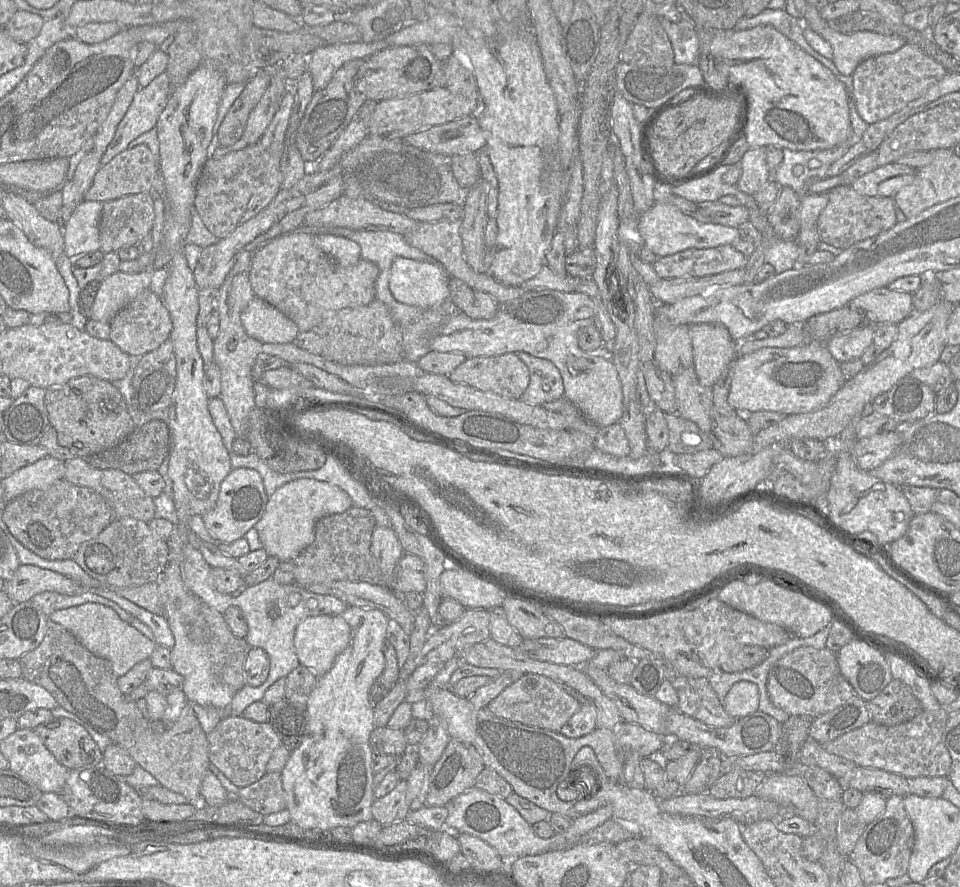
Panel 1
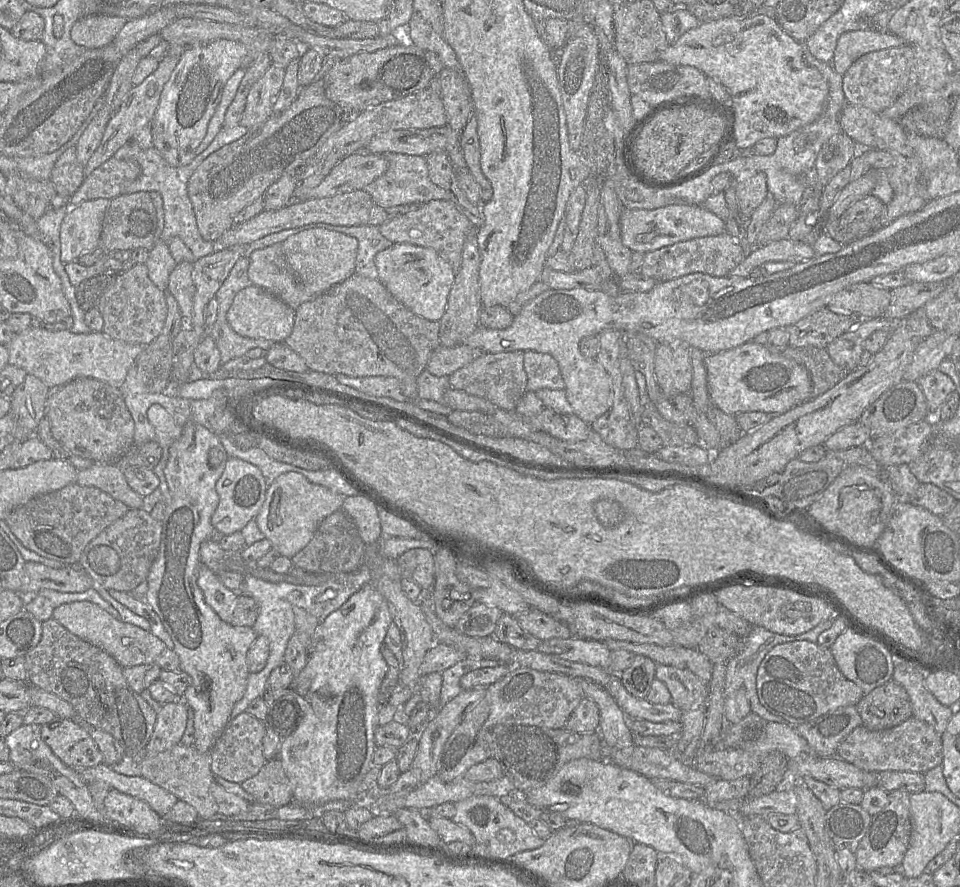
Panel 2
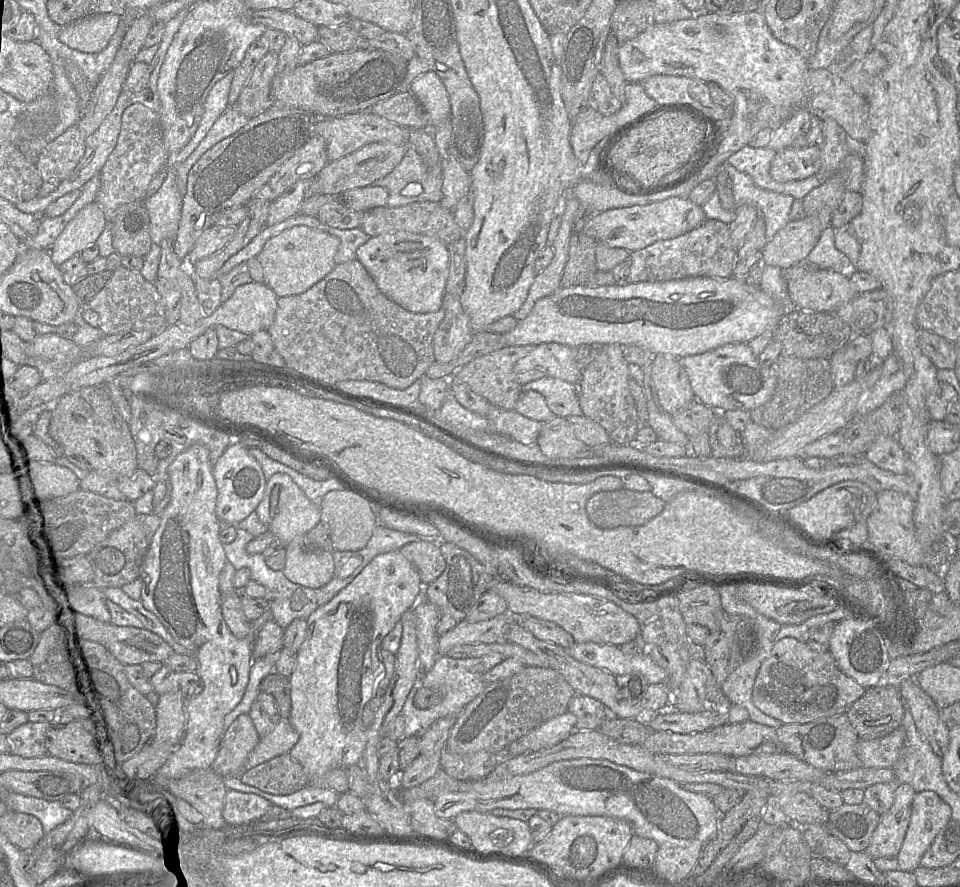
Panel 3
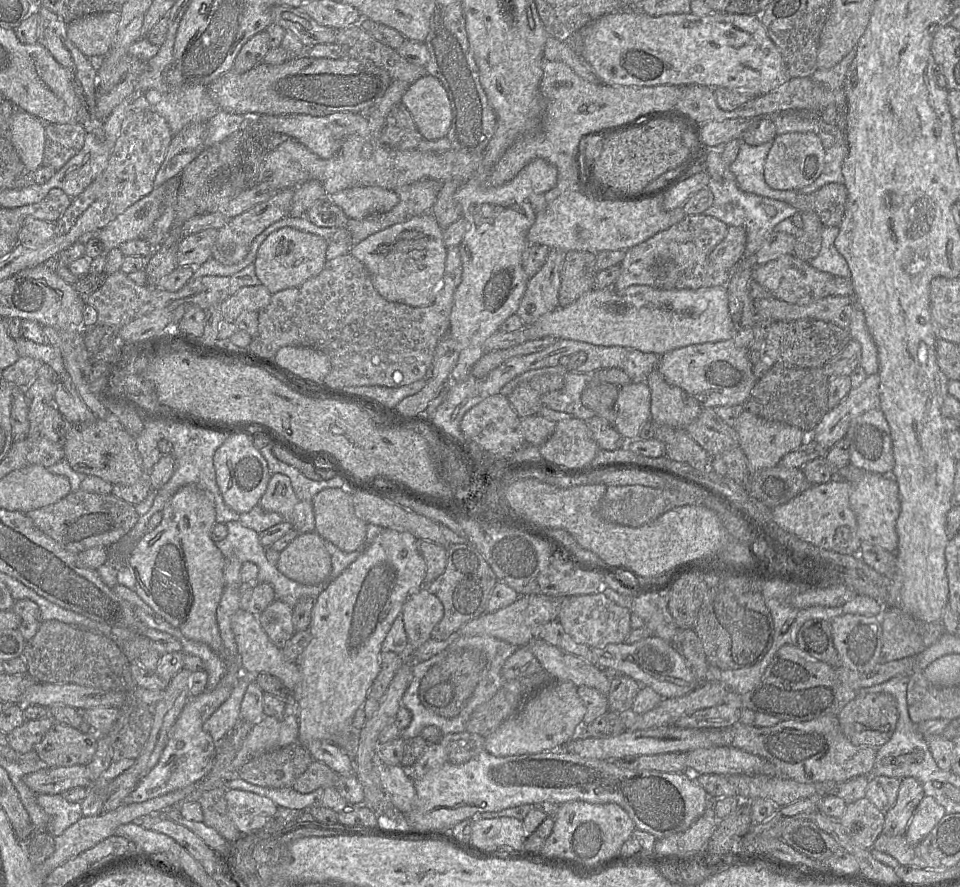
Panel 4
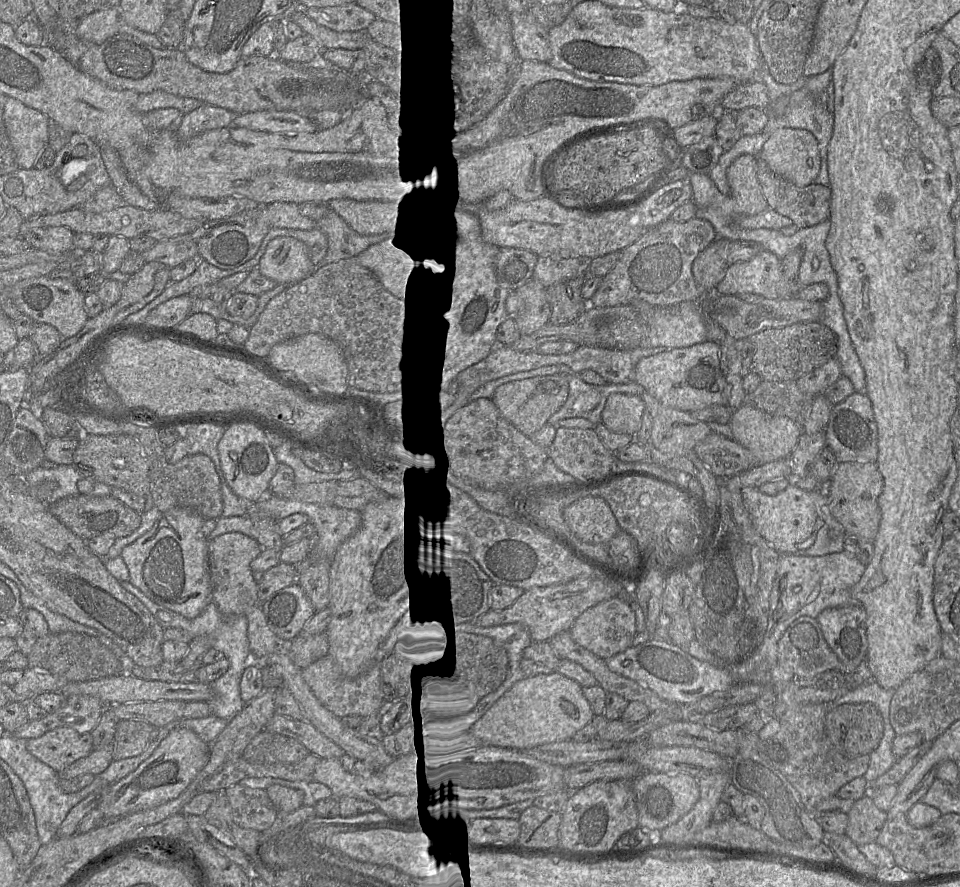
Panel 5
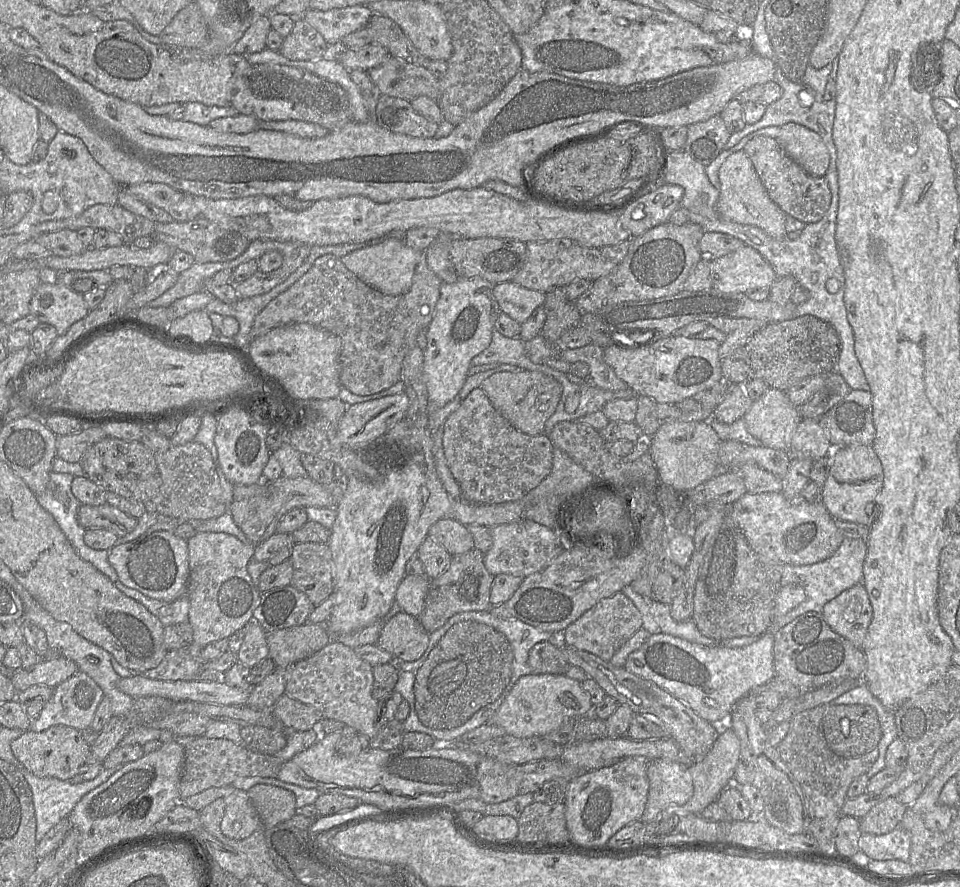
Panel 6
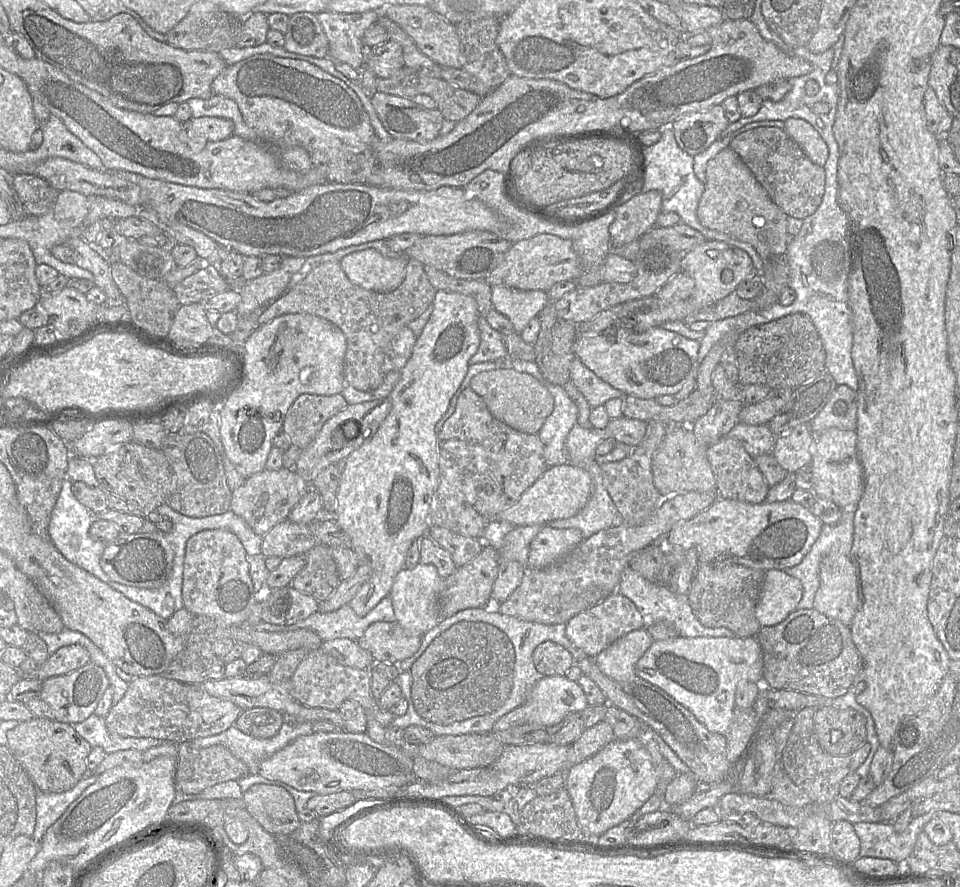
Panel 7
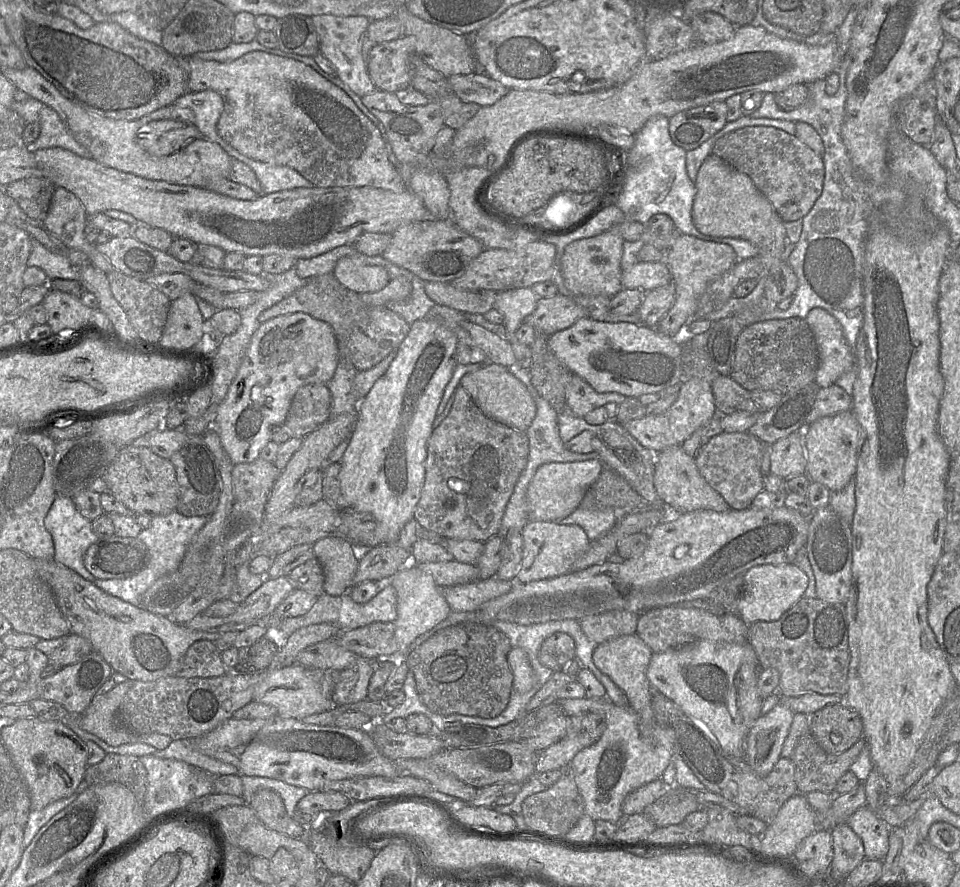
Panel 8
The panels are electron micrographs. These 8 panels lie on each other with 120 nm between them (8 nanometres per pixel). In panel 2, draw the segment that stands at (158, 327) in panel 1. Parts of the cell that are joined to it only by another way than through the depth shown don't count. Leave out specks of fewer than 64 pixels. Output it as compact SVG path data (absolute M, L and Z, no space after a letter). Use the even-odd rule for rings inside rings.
M145 263L136 264L117 274L114 281L99 297L96 308L101 312L104 320L105 335L141 346L149 345L161 334L168 312L164 291L150 280Z

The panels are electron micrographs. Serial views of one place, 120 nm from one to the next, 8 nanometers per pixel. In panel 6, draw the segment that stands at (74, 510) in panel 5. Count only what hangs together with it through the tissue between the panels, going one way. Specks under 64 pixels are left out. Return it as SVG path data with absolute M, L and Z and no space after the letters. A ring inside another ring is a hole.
M108 503L99 506L81 504L77 520L86 530L107 529L114 532L119 538L132 532L138 524L138 519Z

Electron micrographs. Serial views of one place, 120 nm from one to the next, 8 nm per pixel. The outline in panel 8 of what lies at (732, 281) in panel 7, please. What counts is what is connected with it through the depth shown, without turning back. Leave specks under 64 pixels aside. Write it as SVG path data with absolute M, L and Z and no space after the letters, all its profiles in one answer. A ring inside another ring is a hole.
M676 231L673 244L665 251L664 261L669 267L671 283L675 287L675 302L658 321L655 330L664 335L675 336L679 329L692 318L708 284L730 270L738 258L734 249L727 244L705 241Z

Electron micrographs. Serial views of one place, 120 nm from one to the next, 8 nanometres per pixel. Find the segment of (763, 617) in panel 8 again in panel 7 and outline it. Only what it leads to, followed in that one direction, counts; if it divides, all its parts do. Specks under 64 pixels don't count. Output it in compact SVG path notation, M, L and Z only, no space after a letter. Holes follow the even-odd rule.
M784 570L765 571L755 617L761 627L774 626L784 621L796 610L803 595L801 582L789 576Z

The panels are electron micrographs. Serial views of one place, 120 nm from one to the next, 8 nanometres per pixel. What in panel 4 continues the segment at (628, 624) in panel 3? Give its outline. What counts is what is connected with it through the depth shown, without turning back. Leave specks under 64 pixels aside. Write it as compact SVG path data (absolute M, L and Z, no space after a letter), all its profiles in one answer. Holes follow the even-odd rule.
M581 595L562 598L557 620L578 643L590 648L603 648L608 644L624 643L632 631L631 611L609 600L604 595Z

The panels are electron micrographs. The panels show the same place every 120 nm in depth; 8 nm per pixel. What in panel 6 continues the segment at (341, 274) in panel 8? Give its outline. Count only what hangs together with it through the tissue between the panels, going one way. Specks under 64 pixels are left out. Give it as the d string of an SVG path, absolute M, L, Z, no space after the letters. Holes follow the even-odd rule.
M389 237L384 241L354 250L340 258L345 267L358 279L384 295L401 295L411 285L420 251L407 246L401 237Z

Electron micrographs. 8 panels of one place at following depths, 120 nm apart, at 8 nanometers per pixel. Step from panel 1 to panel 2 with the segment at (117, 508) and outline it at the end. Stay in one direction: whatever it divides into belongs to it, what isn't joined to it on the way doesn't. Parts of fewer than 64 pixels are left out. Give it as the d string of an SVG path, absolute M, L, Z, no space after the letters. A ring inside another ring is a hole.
M93 464L87 469L78 470L76 483L98 488L129 509L142 508L143 497L128 485L123 469L117 464Z

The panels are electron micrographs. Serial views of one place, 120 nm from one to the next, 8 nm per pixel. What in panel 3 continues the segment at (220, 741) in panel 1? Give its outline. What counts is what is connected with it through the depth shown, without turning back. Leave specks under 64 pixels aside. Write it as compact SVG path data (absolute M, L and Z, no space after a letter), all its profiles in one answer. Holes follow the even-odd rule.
M249 714L240 715L225 732L211 769L223 778L239 776L259 740Z

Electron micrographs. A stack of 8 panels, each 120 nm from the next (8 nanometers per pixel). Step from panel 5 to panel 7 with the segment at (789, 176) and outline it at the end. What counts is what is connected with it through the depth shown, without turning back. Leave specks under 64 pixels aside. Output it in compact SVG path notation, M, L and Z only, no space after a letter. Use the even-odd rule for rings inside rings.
M788 118L785 132L803 149L808 158L824 168L829 150L825 141L811 124L800 118Z

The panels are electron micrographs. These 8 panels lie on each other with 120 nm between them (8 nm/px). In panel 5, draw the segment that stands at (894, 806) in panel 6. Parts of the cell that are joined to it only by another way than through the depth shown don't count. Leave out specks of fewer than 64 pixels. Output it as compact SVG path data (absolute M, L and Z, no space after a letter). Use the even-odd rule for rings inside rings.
M866 794L854 802L848 817L846 835L856 845L864 845L876 842L888 819L888 812L879 809Z

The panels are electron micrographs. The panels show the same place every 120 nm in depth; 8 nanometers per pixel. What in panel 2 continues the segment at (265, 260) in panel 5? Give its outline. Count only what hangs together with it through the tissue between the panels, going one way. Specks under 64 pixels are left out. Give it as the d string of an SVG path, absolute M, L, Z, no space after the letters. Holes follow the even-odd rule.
M311 228L289 236L281 245L288 267L308 295L320 295L355 272L358 241L346 234Z

